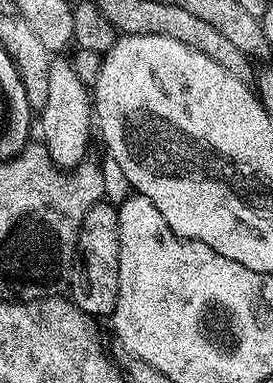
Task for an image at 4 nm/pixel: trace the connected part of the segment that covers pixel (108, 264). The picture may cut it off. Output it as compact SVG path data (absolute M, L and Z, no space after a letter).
M98 203L91 206L77 233L77 253L79 254L79 269L85 272L85 285L89 289L74 288L71 300L84 313L94 319L112 318L117 310L119 295L119 223L117 210L112 204Z

